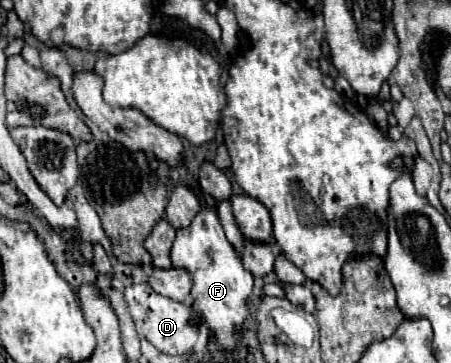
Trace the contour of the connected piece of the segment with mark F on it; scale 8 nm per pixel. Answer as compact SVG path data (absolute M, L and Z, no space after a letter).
M203 207L189 227L177 229L177 239L171 249L173 267L183 267L191 271L193 289L191 297L195 307L203 311L203 323L209 325L211 335L219 343L219 347L235 347L239 341L237 331L243 327L245 317L249 315L245 299L253 289L253 275L247 271L235 251L235 247L227 241L219 215L207 207Z

